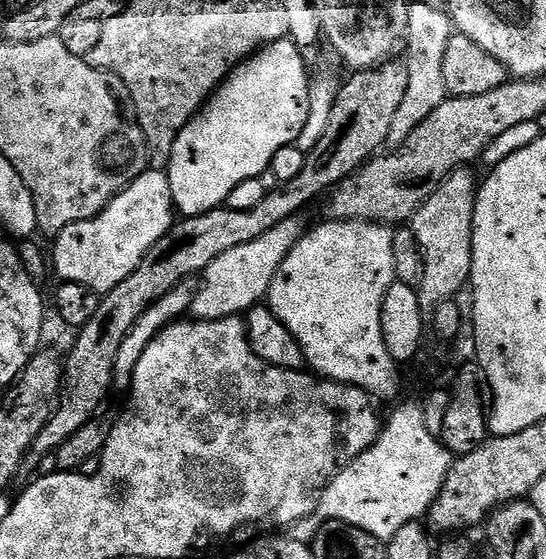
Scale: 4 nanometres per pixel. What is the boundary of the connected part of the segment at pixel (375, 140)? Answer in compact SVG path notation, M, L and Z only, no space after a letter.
M393 57L378 67L357 70L344 84L339 84L326 133L322 133L322 141L318 141L318 145L305 154L302 173L298 173L294 181L273 186L273 191L271 188L265 193L254 209L230 209L225 205L201 215L181 218L149 249L146 257L142 257L138 269L134 269L130 277L101 294L98 310L84 327L79 328L77 335L80 336L72 352L64 359L60 400L56 403L56 411L50 421L42 433L38 433L34 445L26 453L24 464L18 472L21 480L31 480L41 470L40 462L47 455L48 458L55 456L66 437L78 433L82 425L96 418L103 408L100 406L108 390L111 392L114 387L112 374L114 361L118 361L118 348L122 346L122 341L126 341L126 333L134 329L134 321L138 321L138 317L142 317L142 313L146 313L154 301L166 297L166 293L170 293L170 289L178 284L191 280L191 275L199 276L210 265L210 261L222 257L222 253L238 249L238 245L258 241L258 237L262 237L262 233L270 233L274 225L282 225L282 221L297 218L303 207L310 206L319 195L327 196L387 144L390 125L394 125L394 116L398 113L398 105L402 105L402 97L406 97L408 84L407 62L400 60L399 63L398 60Z

